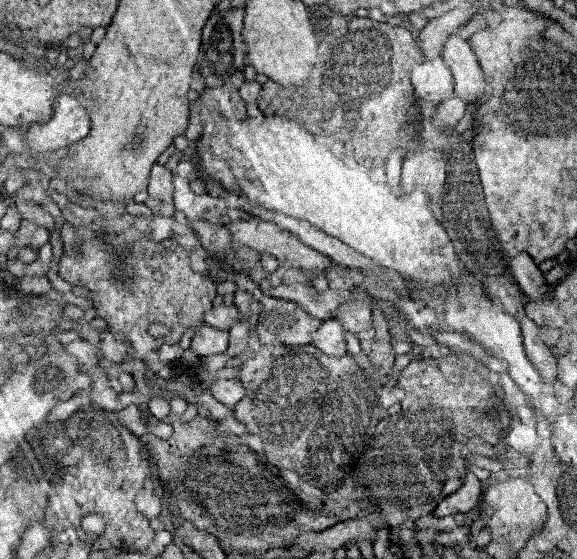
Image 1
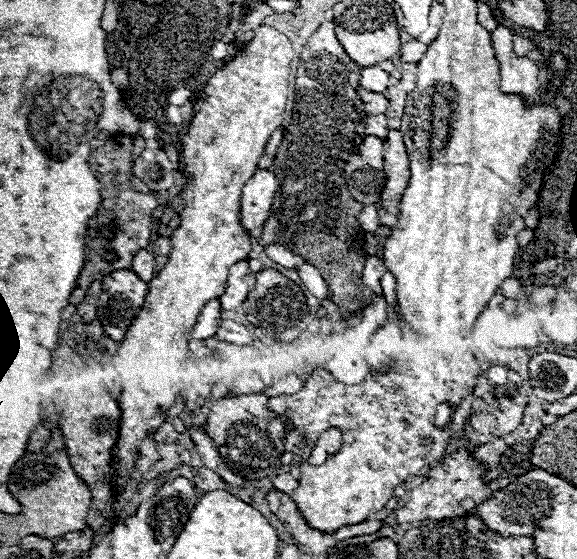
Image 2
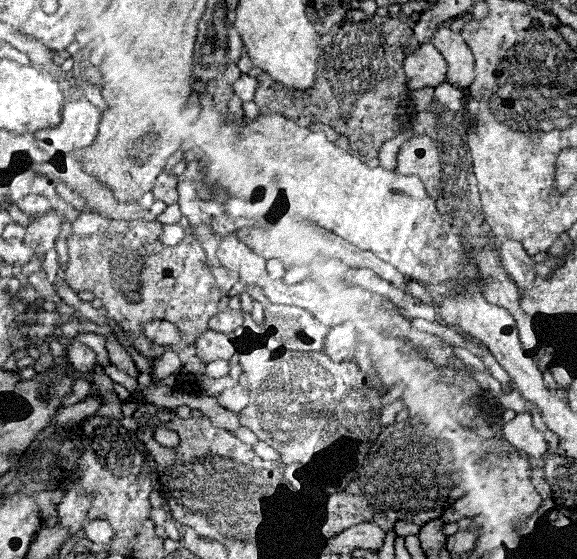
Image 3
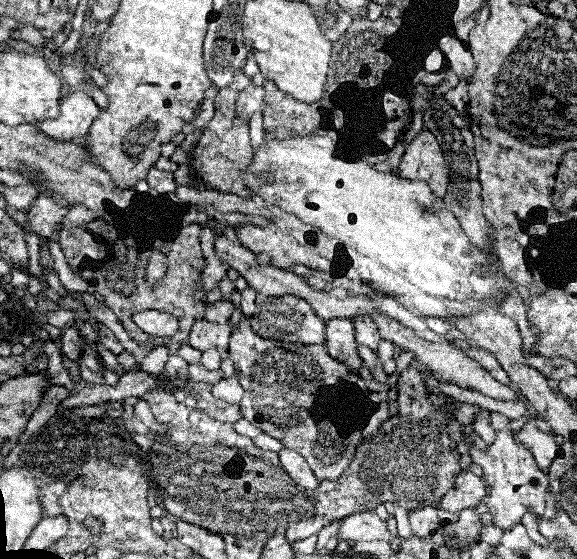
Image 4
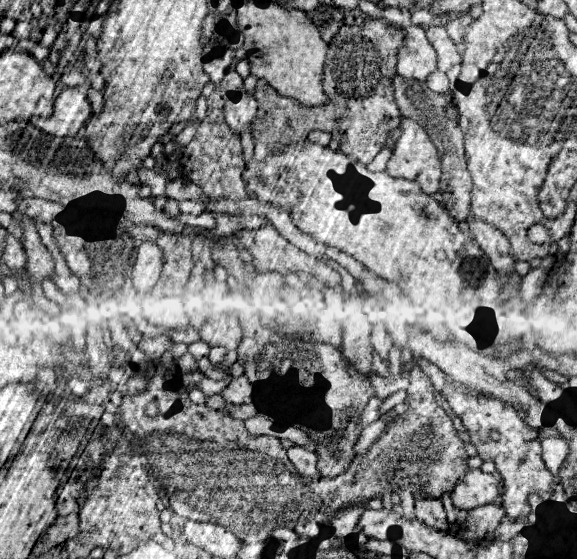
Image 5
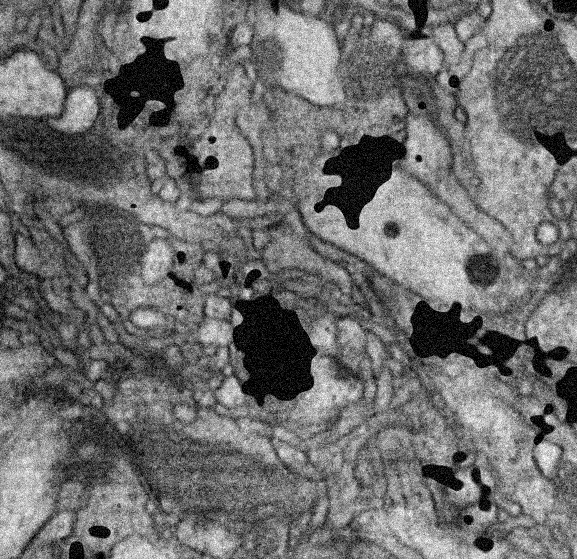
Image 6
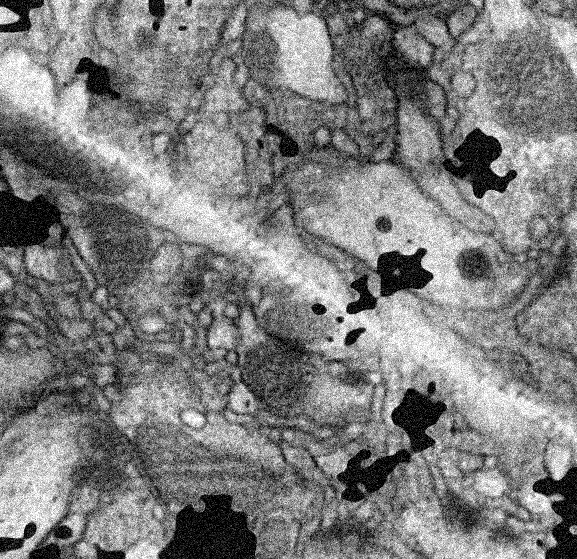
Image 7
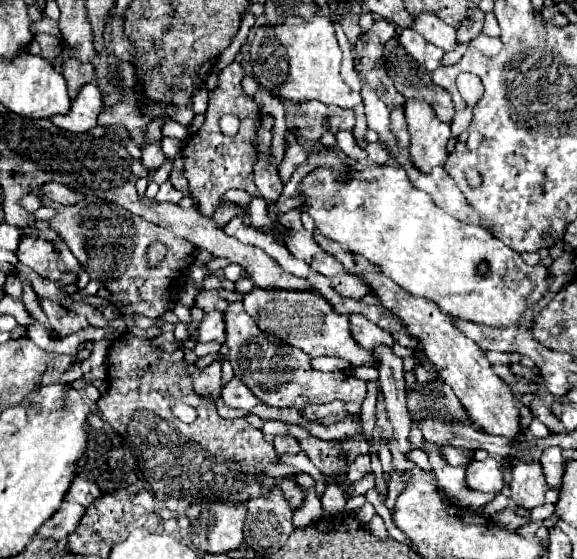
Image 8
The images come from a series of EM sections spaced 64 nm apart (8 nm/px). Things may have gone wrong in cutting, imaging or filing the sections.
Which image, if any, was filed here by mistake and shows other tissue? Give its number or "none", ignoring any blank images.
2

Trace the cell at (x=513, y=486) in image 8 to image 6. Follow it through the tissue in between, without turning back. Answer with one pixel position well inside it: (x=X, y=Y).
(x=538, y=497)

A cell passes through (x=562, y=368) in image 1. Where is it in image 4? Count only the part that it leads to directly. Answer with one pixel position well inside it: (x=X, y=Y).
(x=571, y=387)

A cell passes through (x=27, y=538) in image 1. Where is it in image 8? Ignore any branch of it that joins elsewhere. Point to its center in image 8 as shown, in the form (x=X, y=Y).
(x=64, y=524)

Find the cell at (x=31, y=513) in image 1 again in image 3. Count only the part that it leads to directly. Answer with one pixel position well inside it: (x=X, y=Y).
(x=49, y=501)

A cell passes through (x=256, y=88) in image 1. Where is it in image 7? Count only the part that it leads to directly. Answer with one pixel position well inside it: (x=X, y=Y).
(x=258, y=158)

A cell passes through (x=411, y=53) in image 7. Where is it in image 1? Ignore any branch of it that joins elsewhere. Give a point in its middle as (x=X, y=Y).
(x=433, y=84)

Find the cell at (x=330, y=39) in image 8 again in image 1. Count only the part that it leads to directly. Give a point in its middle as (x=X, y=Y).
(x=277, y=38)

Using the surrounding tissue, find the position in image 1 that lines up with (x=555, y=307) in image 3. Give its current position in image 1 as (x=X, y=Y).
(x=561, y=314)

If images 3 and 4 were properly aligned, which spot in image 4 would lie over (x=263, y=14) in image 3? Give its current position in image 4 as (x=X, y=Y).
(x=269, y=21)

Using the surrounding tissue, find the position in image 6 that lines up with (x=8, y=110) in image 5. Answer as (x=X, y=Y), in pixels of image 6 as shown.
(x=17, y=110)

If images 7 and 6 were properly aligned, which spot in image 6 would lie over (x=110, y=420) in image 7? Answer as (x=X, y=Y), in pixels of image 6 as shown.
(x=102, y=415)

